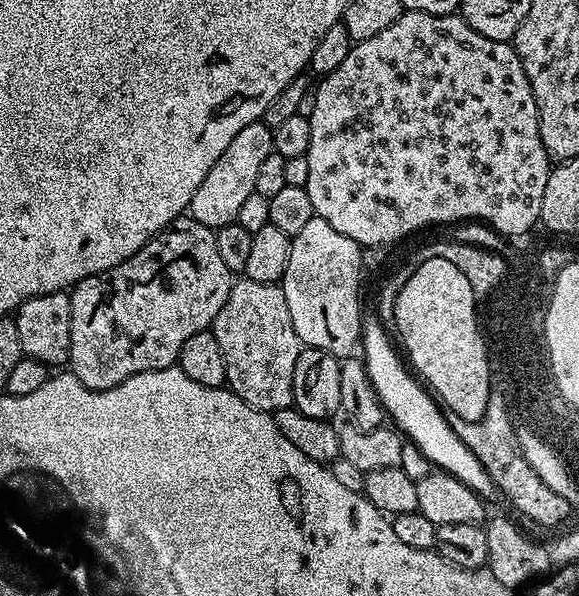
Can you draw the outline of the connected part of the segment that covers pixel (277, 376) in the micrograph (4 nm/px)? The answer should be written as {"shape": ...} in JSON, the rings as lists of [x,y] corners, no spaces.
{"shape":[[[236,280],[229,291],[229,299],[225,299],[225,307],[217,311],[213,332],[221,346],[221,355],[225,359],[226,384],[232,393],[236,393],[242,401],[249,403],[254,409],[260,409],[266,415],[274,415],[282,409],[292,408],[293,367],[297,367],[301,342],[297,331],[293,331],[289,303],[285,303],[285,295],[278,284]]]}

